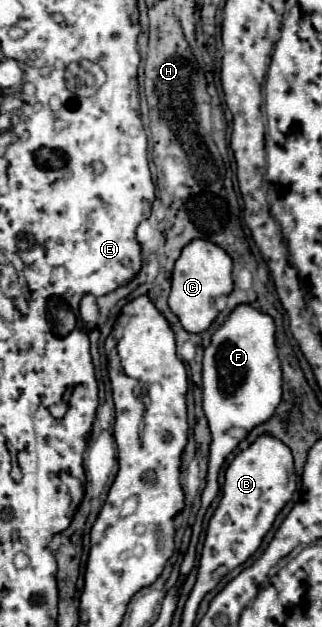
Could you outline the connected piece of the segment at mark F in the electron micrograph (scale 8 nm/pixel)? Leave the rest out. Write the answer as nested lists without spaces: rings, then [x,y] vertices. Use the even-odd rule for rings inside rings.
[[[237,304],[227,320],[217,328],[211,336],[211,344],[203,354],[203,412],[211,428],[211,446],[209,446],[209,468],[207,468],[207,484],[201,494],[201,510],[207,510],[213,498],[219,492],[219,470],[229,452],[237,448],[237,444],[249,434],[251,428],[269,420],[275,408],[281,402],[281,364],[277,358],[275,346],[275,322],[269,314],[259,312],[251,304]]]

